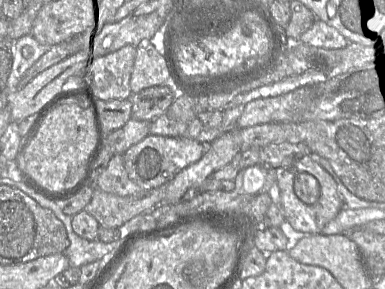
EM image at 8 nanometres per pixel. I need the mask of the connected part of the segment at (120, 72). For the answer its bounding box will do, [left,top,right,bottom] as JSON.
[81,45,137,102]

